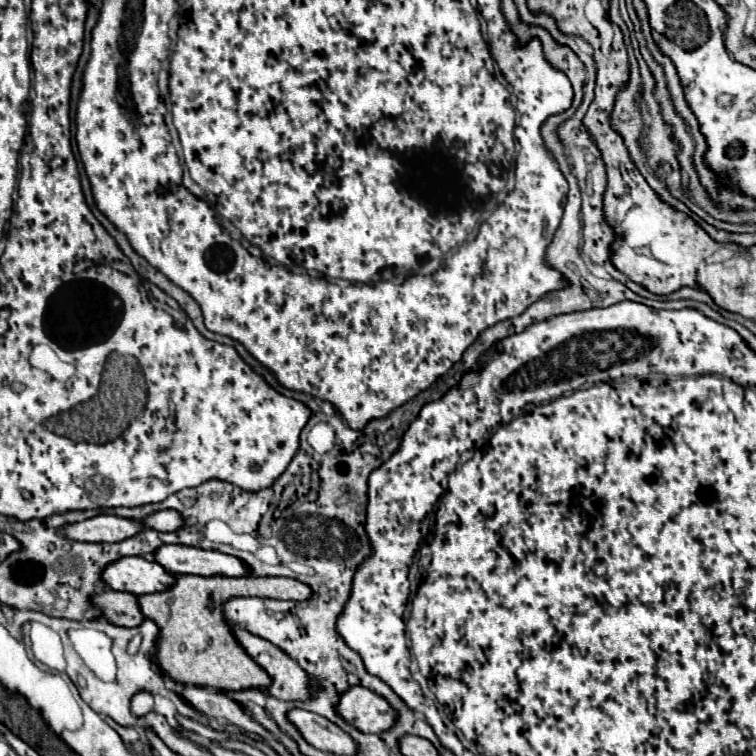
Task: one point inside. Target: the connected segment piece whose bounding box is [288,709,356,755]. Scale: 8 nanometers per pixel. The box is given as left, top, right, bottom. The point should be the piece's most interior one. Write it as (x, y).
(319, 732)

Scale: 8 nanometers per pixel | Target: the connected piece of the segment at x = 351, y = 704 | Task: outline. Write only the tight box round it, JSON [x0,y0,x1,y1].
[336,687,396,733]

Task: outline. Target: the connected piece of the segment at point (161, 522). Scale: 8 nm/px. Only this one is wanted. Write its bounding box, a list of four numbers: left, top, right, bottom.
[140,511,184,531]

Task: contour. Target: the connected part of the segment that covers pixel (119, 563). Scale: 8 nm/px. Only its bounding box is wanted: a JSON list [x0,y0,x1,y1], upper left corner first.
[100,557,174,595]

